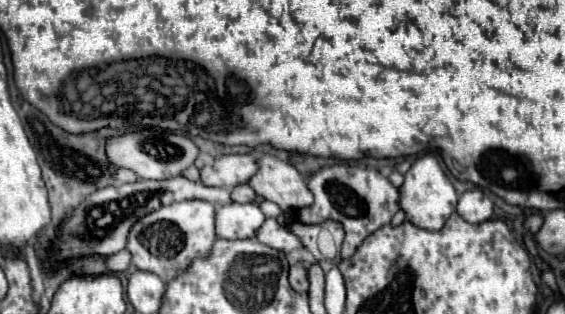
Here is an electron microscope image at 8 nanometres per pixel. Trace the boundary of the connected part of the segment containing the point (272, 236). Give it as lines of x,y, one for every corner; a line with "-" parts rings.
266,218
266,222
262,224
262,230
258,230
256,234
256,240
274,250
284,250
284,252
290,252
302,246
300,240
286,226
280,226
274,218

